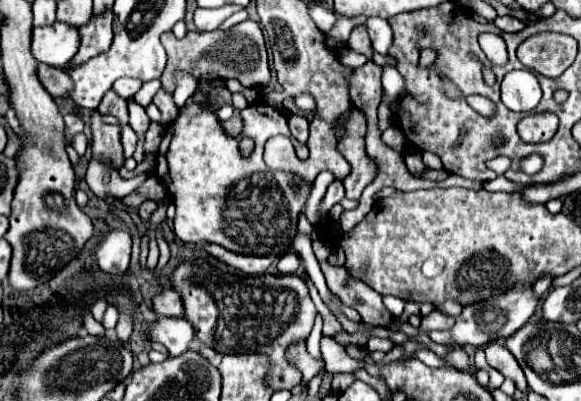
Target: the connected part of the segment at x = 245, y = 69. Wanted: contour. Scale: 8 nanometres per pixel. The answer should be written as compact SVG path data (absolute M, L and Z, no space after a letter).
M245 20L237 26L233 26L227 32L213 30L213 32L187 32L183 40L177 40L173 32L165 32L161 36L161 44L167 50L167 66L161 76L163 90L173 94L173 72L175 70L197 70L197 80L225 80L225 78L237 78L243 88L255 88L255 86L267 86L271 80L271 70L267 62L267 50L261 26L253 20Z

